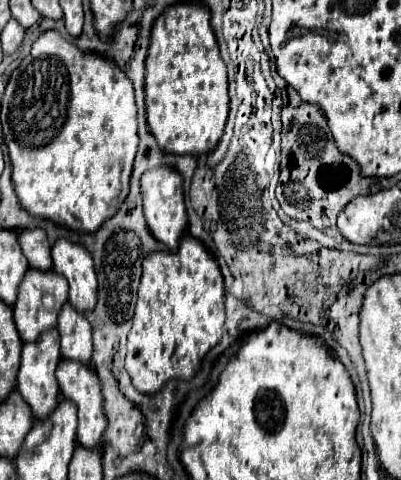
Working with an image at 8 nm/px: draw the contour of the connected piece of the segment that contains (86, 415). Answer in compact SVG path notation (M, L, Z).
M61 360L57 366L57 380L63 396L71 402L77 404L79 408L79 426L77 426L77 440L81 446L95 448L101 442L103 430L107 426L105 414L103 414L103 396L101 396L101 384L95 374L95 368L91 364L81 364L81 362L71 362L71 360Z

